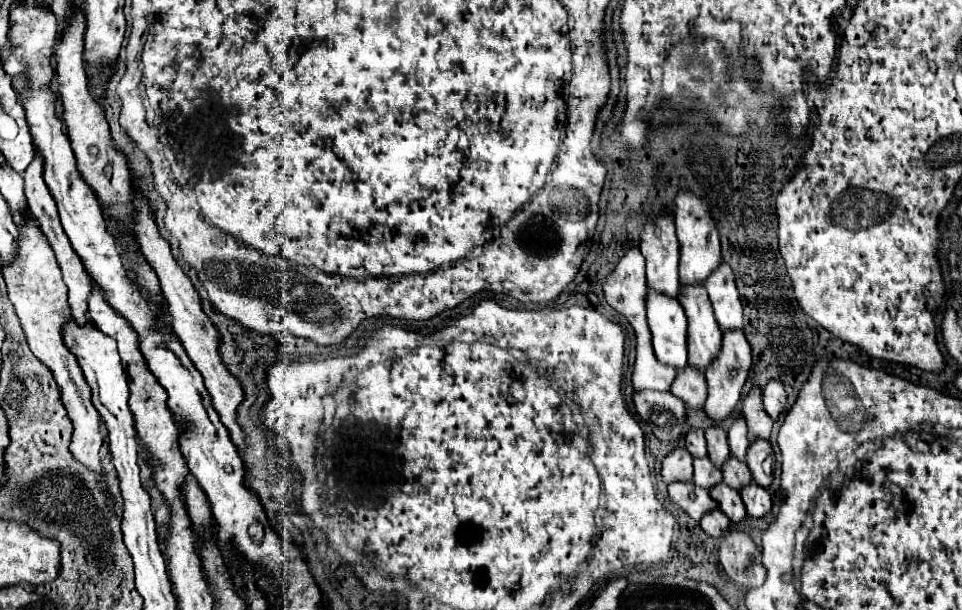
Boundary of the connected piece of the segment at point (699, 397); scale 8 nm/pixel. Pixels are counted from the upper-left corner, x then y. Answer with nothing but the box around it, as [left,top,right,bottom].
[670,366,708,408]

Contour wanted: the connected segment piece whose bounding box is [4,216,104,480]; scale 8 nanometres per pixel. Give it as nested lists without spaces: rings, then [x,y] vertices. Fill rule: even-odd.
[[[26,216],[26,220],[22,220],[22,224],[18,224],[18,232],[22,232],[22,240],[18,240],[18,264],[14,264],[14,268],[4,268],[4,280],[8,286],[10,302],[16,308],[16,314],[18,314],[22,330],[28,338],[30,350],[34,352],[34,356],[40,362],[44,362],[52,370],[52,374],[62,390],[62,402],[68,410],[72,424],[74,424],[72,442],[70,442],[72,454],[82,464],[86,464],[90,470],[94,470],[100,480],[104,480],[104,472],[102,472],[104,468],[102,468],[100,454],[98,454],[100,446],[104,442],[100,428],[98,428],[98,412],[96,412],[94,404],[90,404],[90,386],[86,384],[82,370],[78,368],[78,360],[70,354],[70,350],[62,342],[62,326],[70,318],[70,306],[68,306],[66,286],[62,282],[60,268],[56,264],[54,252],[48,248],[46,236],[38,228],[38,222],[34,220],[34,216]]]

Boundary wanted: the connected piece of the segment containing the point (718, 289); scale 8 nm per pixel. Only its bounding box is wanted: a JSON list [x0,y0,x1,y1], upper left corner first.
[706,264,744,332]

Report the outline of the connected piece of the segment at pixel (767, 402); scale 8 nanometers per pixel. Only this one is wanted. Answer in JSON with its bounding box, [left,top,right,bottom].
[762,380,786,420]

